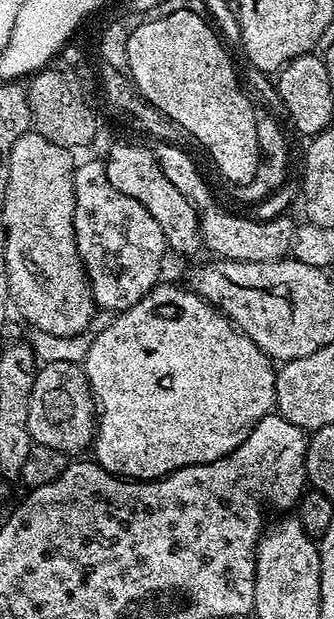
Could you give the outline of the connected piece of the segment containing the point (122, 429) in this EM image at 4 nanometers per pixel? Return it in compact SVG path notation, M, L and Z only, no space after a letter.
M160 282L137 305L127 311L118 312L115 319L87 347L87 356L81 359L81 366L91 382L91 391L97 404L97 430L93 440L94 462L106 469L110 475L118 475L132 481L150 481L171 475L182 467L196 467L202 463L212 463L232 455L249 437L251 430L266 415L272 414L275 406L275 373L276 368L267 354L259 348L250 337L239 330L226 315L222 315L212 303L200 297L190 286L178 287L175 283Z

